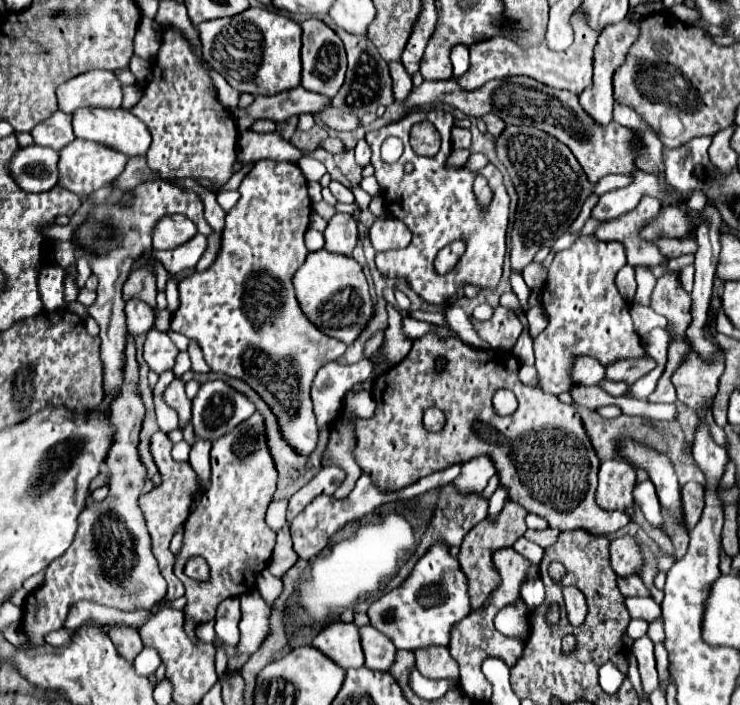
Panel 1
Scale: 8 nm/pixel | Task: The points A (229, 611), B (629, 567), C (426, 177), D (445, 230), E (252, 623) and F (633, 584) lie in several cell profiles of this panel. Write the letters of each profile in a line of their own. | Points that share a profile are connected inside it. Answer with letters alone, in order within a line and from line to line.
A
B
C D
E
F

